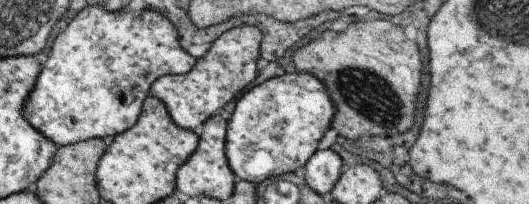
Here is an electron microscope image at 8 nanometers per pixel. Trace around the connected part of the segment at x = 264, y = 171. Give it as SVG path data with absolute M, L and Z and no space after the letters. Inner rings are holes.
M300 71L286 72L246 90L238 100L226 127L226 160L232 172L242 180L266 184L275 176L295 172L306 166L336 116L334 104L330 102L326 92L326 86L316 76Z

